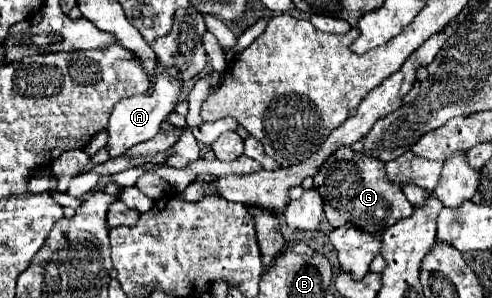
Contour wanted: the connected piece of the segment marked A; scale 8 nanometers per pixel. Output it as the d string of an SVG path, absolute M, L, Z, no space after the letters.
M158 65L158 77L156 83L142 95L136 97L128 97L124 101L118 101L112 115L110 115L110 123L108 123L108 143L106 149L110 153L110 157L120 157L124 155L130 147L152 139L158 131L160 125L166 121L168 113L174 111L176 101L182 93L182 85L180 85L180 73L176 73L176 69L160 69Z

